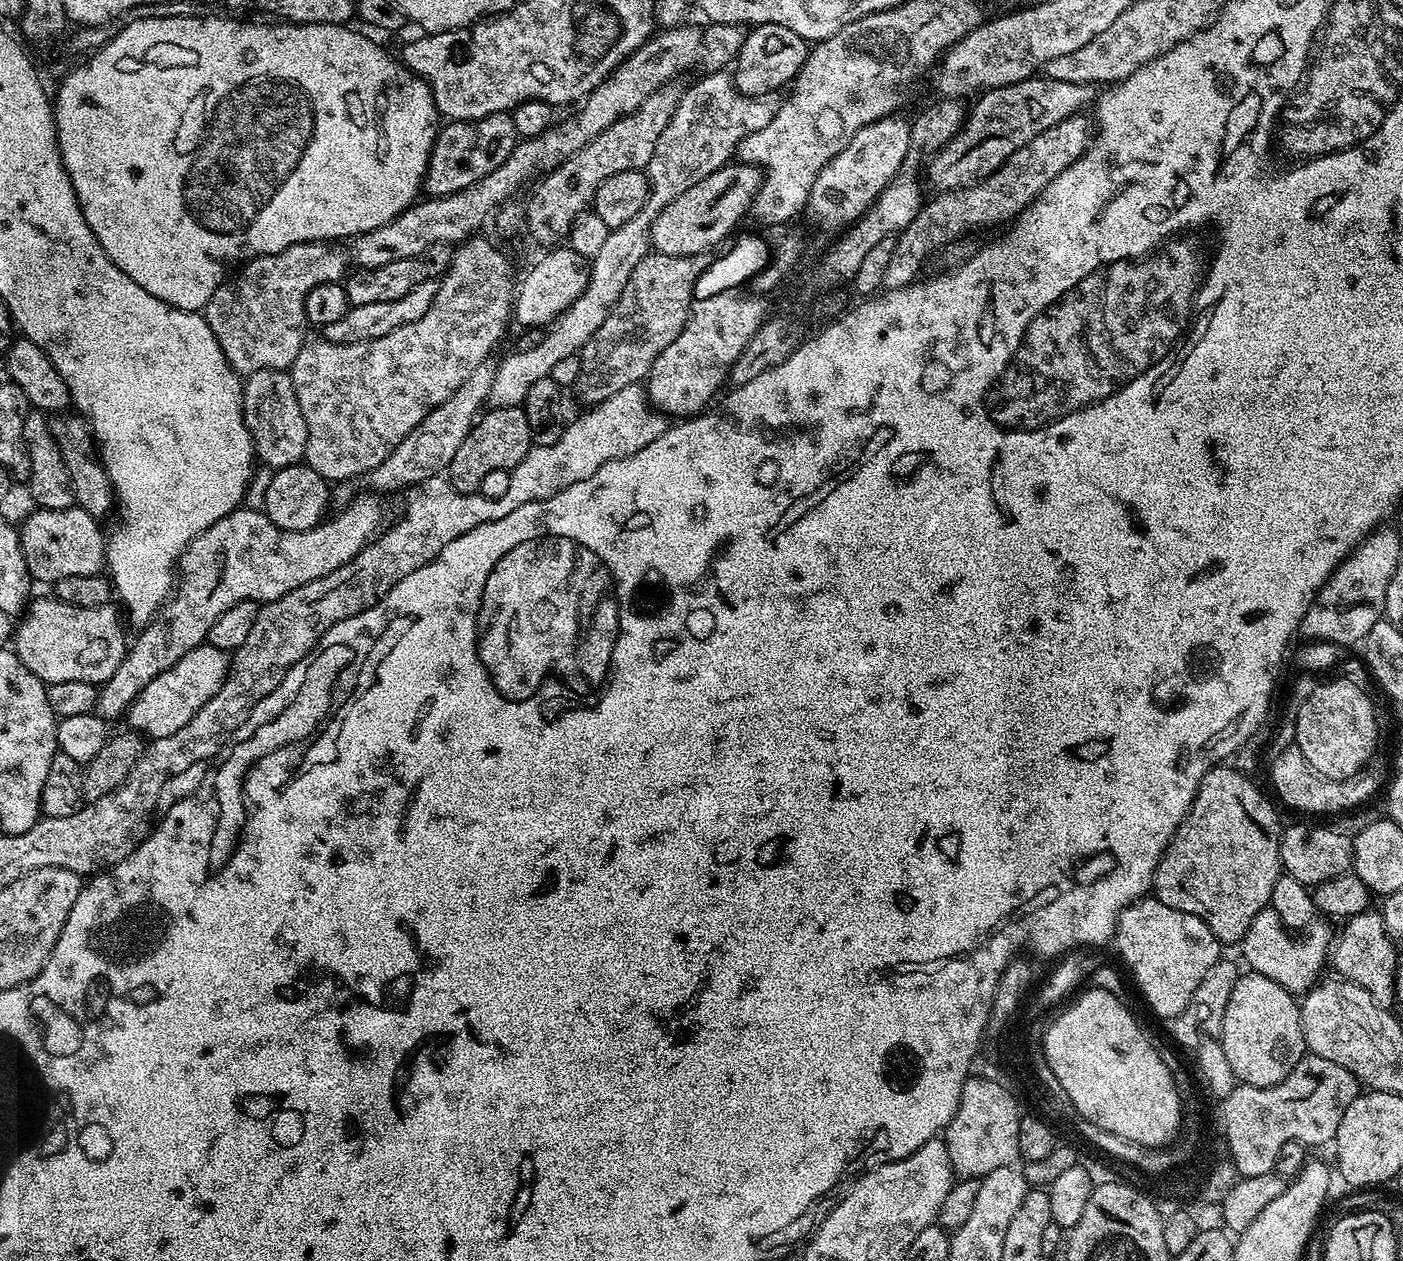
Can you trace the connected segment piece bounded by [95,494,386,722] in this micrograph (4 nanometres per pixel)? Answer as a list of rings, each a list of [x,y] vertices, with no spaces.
[[[376,494],[367,495],[357,495],[333,520],[325,519],[318,527],[305,532],[282,530],[274,526],[274,522],[270,522],[270,518],[264,515],[263,511],[249,506],[241,506],[236,511],[218,518],[214,526],[198,534],[188,544],[188,549],[180,557],[178,583],[170,599],[149,624],[139,629],[137,636],[140,637],[133,644],[131,641],[118,670],[114,670],[112,677],[99,685],[95,711],[109,722],[115,722],[119,716],[121,719],[134,698],[138,698],[138,694],[142,694],[142,690],[150,686],[150,682],[154,682],[158,674],[162,674],[162,670],[170,670],[170,666],[174,666],[174,662],[178,662],[182,654],[190,654],[190,650],[207,641],[210,626],[214,626],[214,622],[218,622],[218,617],[226,614],[230,606],[243,600],[277,600],[290,594],[290,590],[298,590],[298,586],[306,586],[318,578],[326,578],[326,574],[334,574],[338,566],[346,566],[350,558],[354,558],[371,540],[376,539],[386,524],[384,508],[380,505],[381,497]]]

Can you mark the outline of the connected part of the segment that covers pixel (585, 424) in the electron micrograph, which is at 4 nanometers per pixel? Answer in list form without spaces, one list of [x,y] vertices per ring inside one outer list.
[[[643,383],[628,385],[610,395],[600,404],[591,405],[573,424],[565,427],[564,433],[554,442],[556,448],[556,492],[574,486],[574,482],[586,482],[590,474],[602,470],[606,462],[638,454],[642,446],[650,446],[654,438],[670,427],[669,417],[661,420],[650,416],[644,406],[648,401],[648,389]]]

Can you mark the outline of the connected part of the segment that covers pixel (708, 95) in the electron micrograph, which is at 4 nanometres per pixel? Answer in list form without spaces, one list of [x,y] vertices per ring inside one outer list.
[[[727,71],[710,72],[701,77],[697,84],[681,91],[678,106],[670,122],[666,122],[666,130],[662,130],[658,146],[654,146],[654,158],[650,158],[646,169],[646,206],[642,206],[630,222],[609,231],[605,244],[598,249],[596,256],[591,257],[587,269],[588,284],[581,296],[551,325],[550,330],[545,331],[542,342],[531,350],[509,351],[509,356],[497,363],[487,401],[491,407],[523,405],[526,394],[530,394],[530,386],[534,386],[538,378],[551,376],[558,361],[577,355],[586,346],[618,302],[639,260],[650,252],[648,229],[654,226],[654,218],[658,218],[658,214],[662,214],[662,210],[666,210],[678,194],[685,193],[702,178],[727,165],[737,155],[740,143],[754,134],[754,130],[766,126],[780,108],[781,97],[776,92],[768,92],[764,96],[743,96]]]

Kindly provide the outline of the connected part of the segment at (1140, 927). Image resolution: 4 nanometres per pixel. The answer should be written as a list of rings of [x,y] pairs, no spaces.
[[[1141,898],[1120,911],[1115,944],[1149,1010],[1164,1022],[1186,1010],[1186,1002],[1198,990],[1198,982],[1202,982],[1206,970],[1222,958],[1222,945],[1202,918],[1174,910],[1155,898]]]

